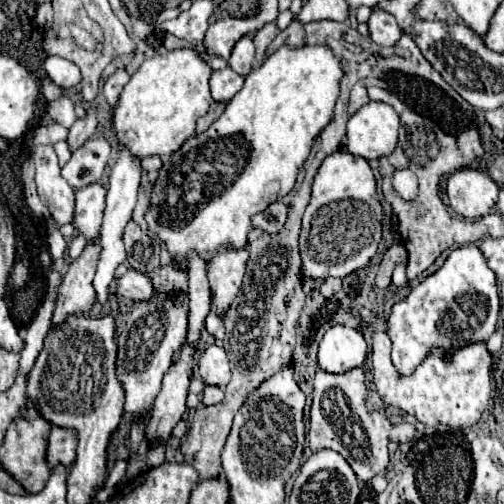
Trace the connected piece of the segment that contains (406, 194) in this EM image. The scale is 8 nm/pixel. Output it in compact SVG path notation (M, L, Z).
M395 169L391 175L391 185L405 201L413 201L419 191L417 175L411 169Z

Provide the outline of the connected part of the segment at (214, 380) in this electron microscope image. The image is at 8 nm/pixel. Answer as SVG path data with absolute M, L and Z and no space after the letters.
M217 345L207 347L199 357L199 373L207 385L223 389L231 379L231 365L227 353Z

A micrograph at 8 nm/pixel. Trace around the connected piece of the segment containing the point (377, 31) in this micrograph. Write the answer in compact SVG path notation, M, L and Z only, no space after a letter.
M375 11L369 17L369 37L381 45L381 47L391 47L399 41L401 37L401 27L397 25L395 17L391 15L375 15Z

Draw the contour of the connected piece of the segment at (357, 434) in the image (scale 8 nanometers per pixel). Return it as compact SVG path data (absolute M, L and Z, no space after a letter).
M351 369L343 375L331 375L325 371L317 371L315 375L315 385L313 385L313 405L311 405L311 429L309 429L309 447L315 451L321 449L333 449L345 457L345 461L351 465L355 471L357 479L367 485L371 479L379 473L383 473L389 465L389 443L395 441L399 445L407 443L415 435L415 425L409 421L399 421L391 423L385 411L369 411L367 405L367 387L365 387L365 375L363 369Z

